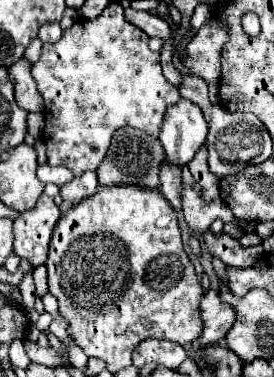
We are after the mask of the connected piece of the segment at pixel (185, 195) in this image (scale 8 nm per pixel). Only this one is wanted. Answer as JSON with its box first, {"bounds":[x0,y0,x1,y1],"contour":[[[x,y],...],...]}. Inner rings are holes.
{"bounds":[181,185,233,233],"contour":[[[183,185],[183,189],[181,189],[181,207],[183,207],[187,225],[193,231],[201,231],[201,233],[205,229],[209,229],[217,217],[233,217],[231,209],[221,199],[215,199],[213,203],[205,205],[205,201],[201,201],[199,193],[187,185]]]}

